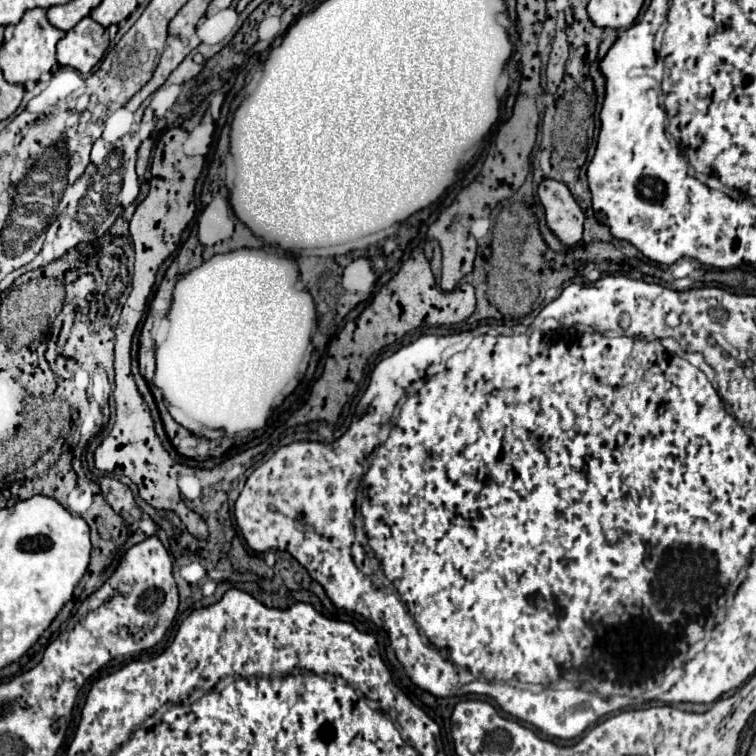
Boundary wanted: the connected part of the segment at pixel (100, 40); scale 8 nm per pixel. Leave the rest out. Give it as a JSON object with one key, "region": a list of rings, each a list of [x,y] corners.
{"region":[[[83,18],[57,44],[57,62],[79,72],[91,72],[109,48],[109,32],[93,18]]]}

